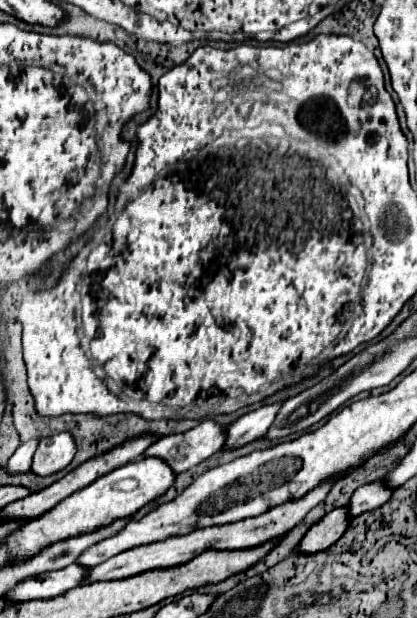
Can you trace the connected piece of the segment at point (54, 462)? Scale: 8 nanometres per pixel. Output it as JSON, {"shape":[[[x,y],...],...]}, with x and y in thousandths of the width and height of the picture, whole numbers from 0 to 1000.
{"shape":[[[149,699],[120,709],[96,712],[96,722],[82,735],[77,761],[96,770],[129,767],[149,757],[158,757],[182,735],[182,715],[168,699]]]}

